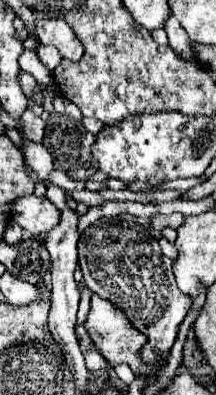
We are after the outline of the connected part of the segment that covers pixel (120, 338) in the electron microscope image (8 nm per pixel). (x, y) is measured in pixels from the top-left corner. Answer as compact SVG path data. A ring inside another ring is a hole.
M93 294L93 302L91 302L91 312L89 318L85 322L89 338L93 340L95 348L101 352L101 356L107 360L109 366L117 366L117 364L129 364L131 370L137 376L153 376L153 364L143 362L141 360L141 348L147 344L147 336L143 336L139 330L135 330L131 326L131 322L125 318L125 314L121 310L117 310L111 302L105 302L103 298L97 298L97 294Z

